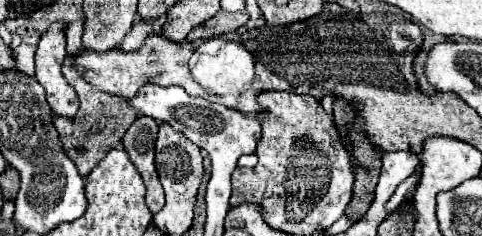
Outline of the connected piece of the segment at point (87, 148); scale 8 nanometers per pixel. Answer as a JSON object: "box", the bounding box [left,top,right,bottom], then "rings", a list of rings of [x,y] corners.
{"box":[55,20,139,178],"rings":[[[83,20],[71,22],[67,28],[67,58],[63,64],[63,74],[79,96],[79,112],[75,118],[55,118],[55,128],[63,142],[63,152],[75,162],[79,174],[85,178],[99,164],[99,160],[121,142],[123,134],[139,116],[139,112],[133,110],[127,104],[127,100],[121,100],[117,96],[101,92],[99,88],[89,86],[83,80],[83,76],[75,68],[71,68],[71,56],[81,48],[81,34],[83,34]]]}

